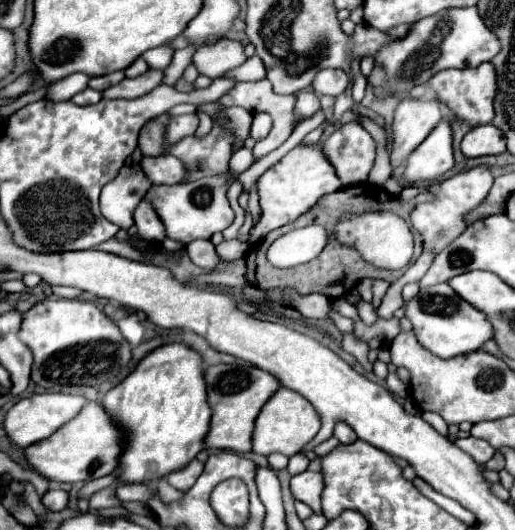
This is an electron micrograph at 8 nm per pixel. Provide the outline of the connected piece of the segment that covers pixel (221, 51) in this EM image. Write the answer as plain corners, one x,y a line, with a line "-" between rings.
219,39
213,45
203,45
195,51
193,64
200,74
211,79
220,78
225,72
241,65
247,57
243,55
243,45
233,39

